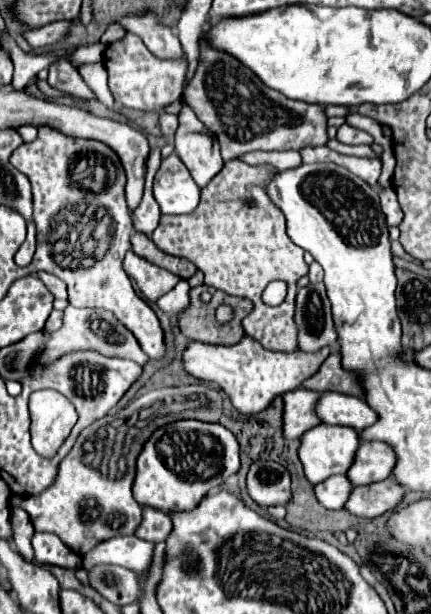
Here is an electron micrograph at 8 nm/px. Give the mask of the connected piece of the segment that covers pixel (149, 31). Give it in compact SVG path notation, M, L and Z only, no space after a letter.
M152 16L120 18L118 24L122 24L124 30L138 34L156 58L164 58L164 60L182 60L184 58L184 50L182 50L182 44L176 36L176 32L162 26Z

